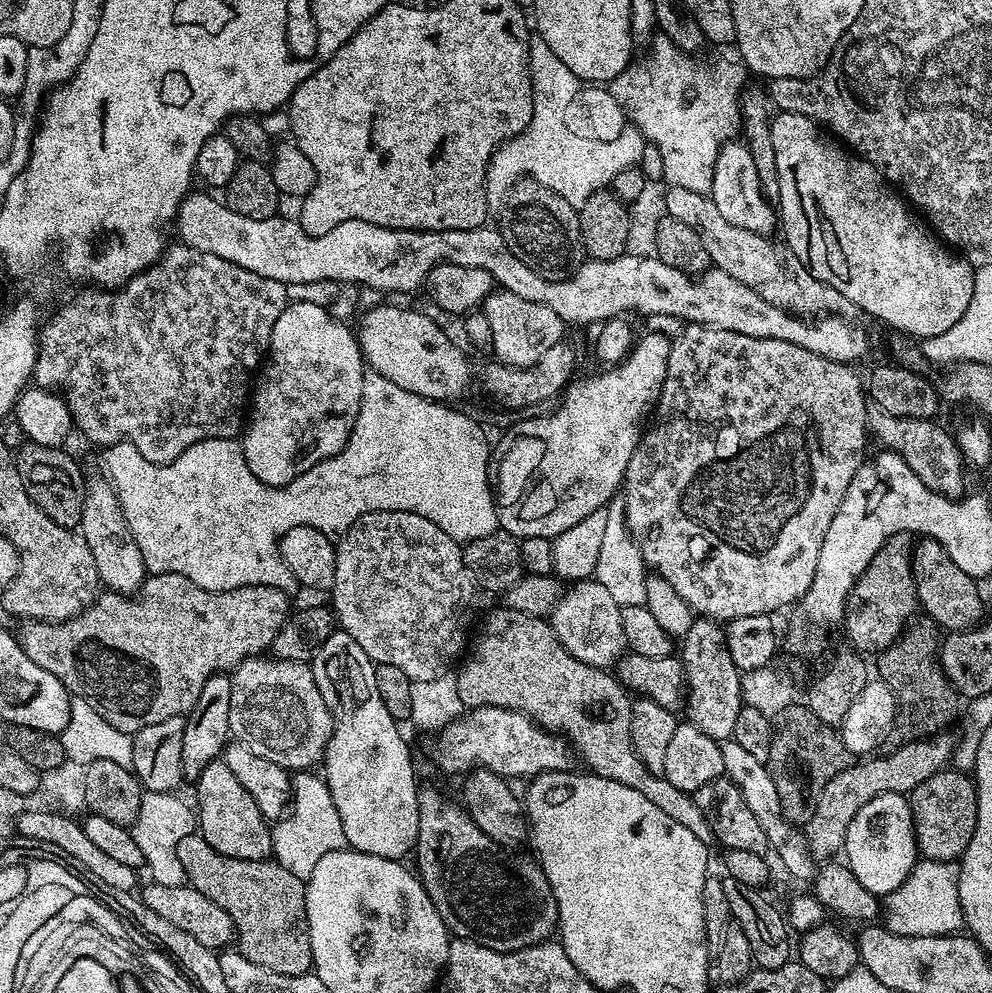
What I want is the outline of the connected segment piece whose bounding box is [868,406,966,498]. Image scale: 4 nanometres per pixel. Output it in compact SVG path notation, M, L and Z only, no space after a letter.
M876 406L868 413L868 427L881 440L883 447L889 452L897 452L922 478L922 482L930 490L943 496L960 498L965 495L964 468L966 461L955 435L952 436L944 428L939 428L932 420L915 420L914 418L900 418Z

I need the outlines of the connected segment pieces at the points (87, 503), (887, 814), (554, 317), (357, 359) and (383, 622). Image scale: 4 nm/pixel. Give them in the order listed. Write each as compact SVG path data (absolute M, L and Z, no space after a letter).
M97 474L93 480L91 477L87 481L78 531L86 538L90 554L94 554L94 566L98 566L101 585L107 591L125 594L140 591L146 579L142 550L138 550L138 542L134 542L134 534L130 534L130 526L126 522L126 514L122 514L116 489L103 475Z
M887 792L875 796L850 822L842 849L848 855L846 865L858 882L877 898L887 898L902 882L906 882L918 859L916 831L912 821L912 806L907 795Z
M493 290L484 299L482 310L490 322L493 331L491 355L502 364L515 368L532 368L550 350L550 346L561 343L565 339L566 325L550 306L542 306L538 302L526 302L526 298L518 298L518 294L510 294L503 290Z
M298 301L289 303L282 314L278 314L278 322L274 322L274 330L268 343L272 364L265 363L255 381L254 391L250 396L250 411L242 428L246 466L250 466L254 478L272 488L290 483L294 478L306 474L306 470L310 470L318 462L341 452L358 418L362 378L366 371L364 356L360 353L357 333L353 329L351 332L330 313L332 312L328 308L313 302Z
M413 512L362 514L362 518L350 525L339 539L334 582L330 589L330 608L339 627L366 650L373 664L389 664L397 668L405 676L405 681L445 675L451 669L448 667L452 659L465 651L464 635L468 632L478 593L477 582L466 566L461 545L450 538L446 530Z

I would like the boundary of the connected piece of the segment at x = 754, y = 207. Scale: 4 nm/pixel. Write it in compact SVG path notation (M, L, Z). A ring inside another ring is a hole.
M727 142L720 148L717 160L713 164L713 182L710 191L714 206L718 206L722 218L730 226L742 226L759 236L771 237L778 228L778 212L764 196L758 178L758 168L750 155L748 145L743 142Z

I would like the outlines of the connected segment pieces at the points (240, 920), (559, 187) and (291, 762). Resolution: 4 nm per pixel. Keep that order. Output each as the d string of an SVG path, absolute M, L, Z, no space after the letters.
M199 834L178 842L178 858L184 867L187 883L229 914L238 951L247 960L283 976L306 976L313 971L305 881L294 877L272 858L239 860L213 852Z
M538 34L529 35L528 38L528 73L532 76L532 117L526 130L501 144L488 163L484 193L489 213L499 213L504 207L505 196L521 178L536 180L566 198L572 208L579 210L590 194L611 185L614 174L636 167L632 163L632 152L628 152L628 140L615 138L616 144L610 144L574 132L576 130L570 127L566 117L570 105L582 91L582 82Z
M249 658L231 673L230 733L254 754L287 770L312 770L323 761L332 715L307 663Z

